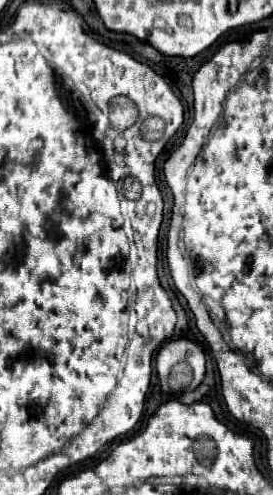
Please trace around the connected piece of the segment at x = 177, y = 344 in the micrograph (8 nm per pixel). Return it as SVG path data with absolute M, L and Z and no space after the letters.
M179 338L179 340L169 340L161 346L159 354L157 354L157 374L159 374L159 382L161 382L161 390L169 392L169 372L173 368L173 364L177 362L189 362L193 368L193 388L197 388L205 376L205 352L201 346L197 346L195 342L187 340L187 338Z

